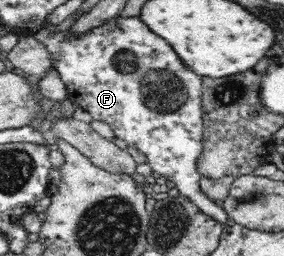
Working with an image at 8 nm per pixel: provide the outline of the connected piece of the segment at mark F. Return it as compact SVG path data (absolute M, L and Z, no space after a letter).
M139 17L116 18L106 25L95 29L81 38L69 38L69 31L58 35L49 35L47 26L35 31L33 37L47 49L56 72L64 82L68 99L81 109L88 111L92 119L109 123L117 138L130 147L147 156L153 171L163 175L170 186L176 186L180 195L185 196L201 213L227 226L229 214L203 190L199 181L202 178L197 171L196 162L201 155L203 124L201 77L191 73L173 48L161 37L155 36Z

